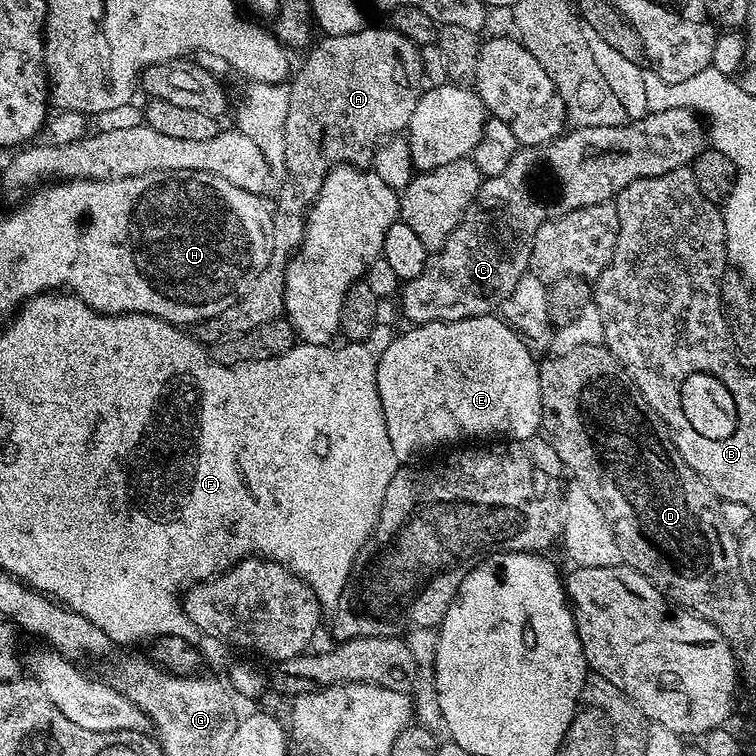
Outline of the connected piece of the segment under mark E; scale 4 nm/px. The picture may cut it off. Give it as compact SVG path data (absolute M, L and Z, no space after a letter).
M489 314L486 316L475 316L474 318L466 318L465 320L459 320L458 322L430 322L429 324L417 324L407 329L409 332L404 332L400 337L389 339L386 350L380 355L380 360L376 364L376 395L380 398L380 412L384 415L384 425L386 426L386 434L390 440L390 446L392 447L392 453L396 455L397 461L404 462L407 456L412 456L415 452L424 452L427 448L436 448L439 444L452 444L455 440L464 440L460 442L468 442L471 436L500 436L496 438L507 438L512 442L528 442L533 439L532 435L537 435L540 432L540 391L538 390L538 368L534 363L532 365L532 356L528 353L528 348L525 341L522 339L520 333L511 328L504 322L504 320L497 318L495 315Z

